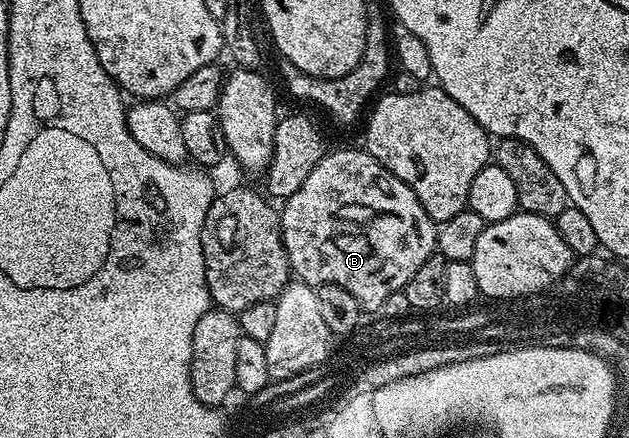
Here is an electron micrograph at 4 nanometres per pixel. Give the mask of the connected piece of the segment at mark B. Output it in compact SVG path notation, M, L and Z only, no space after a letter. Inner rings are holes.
M362 148L323 153L304 184L281 203L280 221L293 277L315 288L329 282L340 284L367 311L377 311L388 296L397 290L405 291L408 280L416 276L416 268L435 253L438 245L438 226L424 212L420 200L416 200L416 192Z

